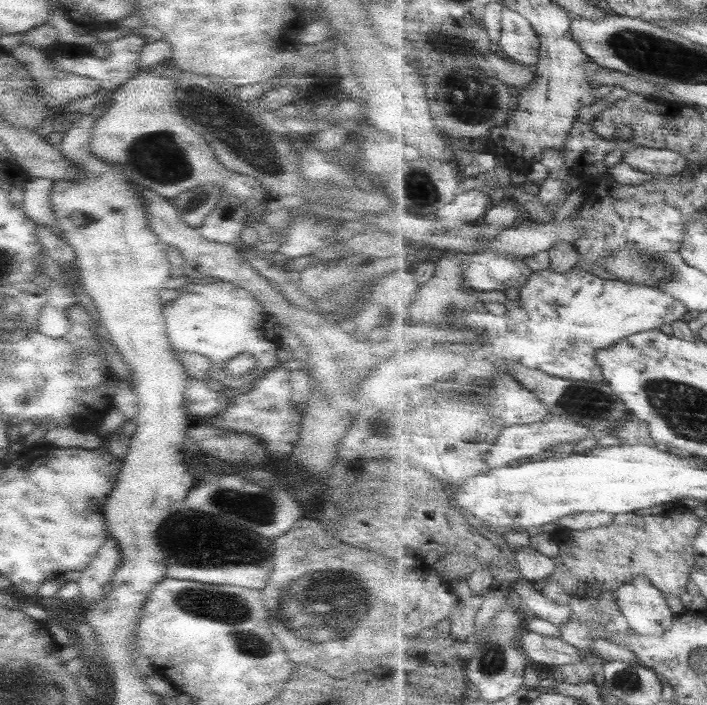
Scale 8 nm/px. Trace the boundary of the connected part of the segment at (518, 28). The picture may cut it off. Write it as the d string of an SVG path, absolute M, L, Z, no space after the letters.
M506 7L502 24L502 54L526 66L538 64L541 57L541 40L530 20L518 11Z

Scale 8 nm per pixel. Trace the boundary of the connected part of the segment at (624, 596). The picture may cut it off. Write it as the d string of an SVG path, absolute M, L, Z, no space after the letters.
M644 575L634 577L617 589L617 599L631 630L658 636L668 632L678 619L668 604L667 594Z

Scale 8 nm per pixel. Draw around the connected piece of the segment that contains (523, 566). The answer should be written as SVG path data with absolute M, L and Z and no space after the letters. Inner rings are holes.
M531 545L518 549L514 556L516 556L517 568L528 581L544 581L556 572L556 559Z

